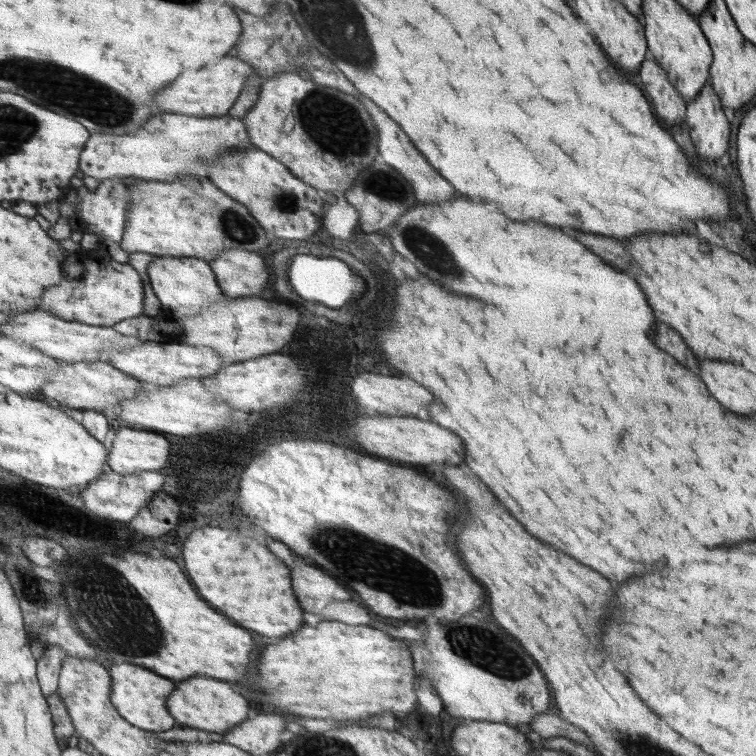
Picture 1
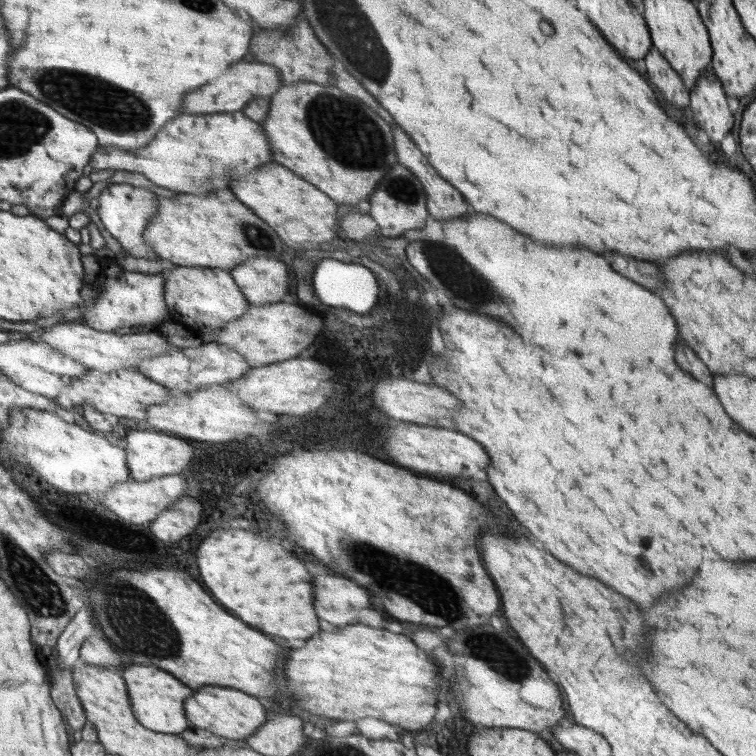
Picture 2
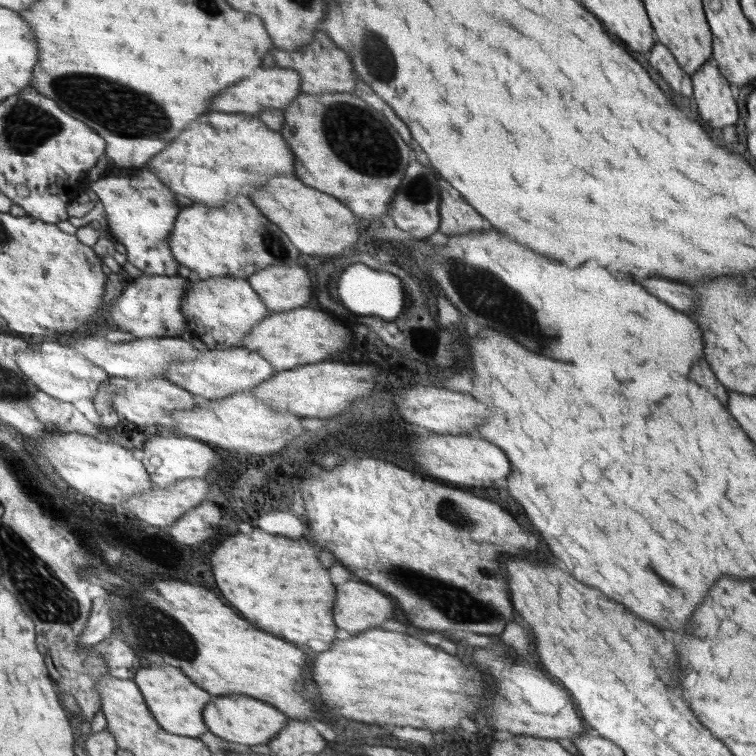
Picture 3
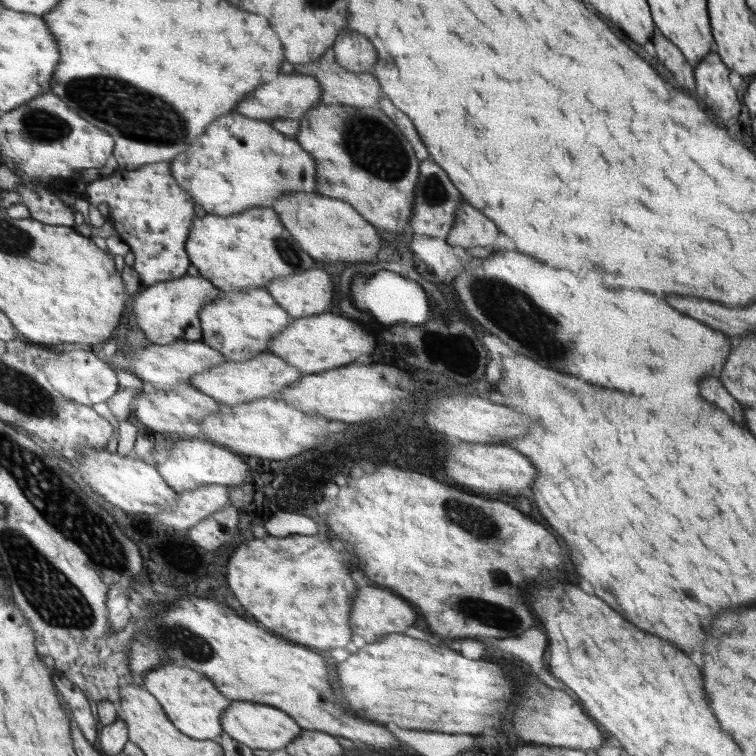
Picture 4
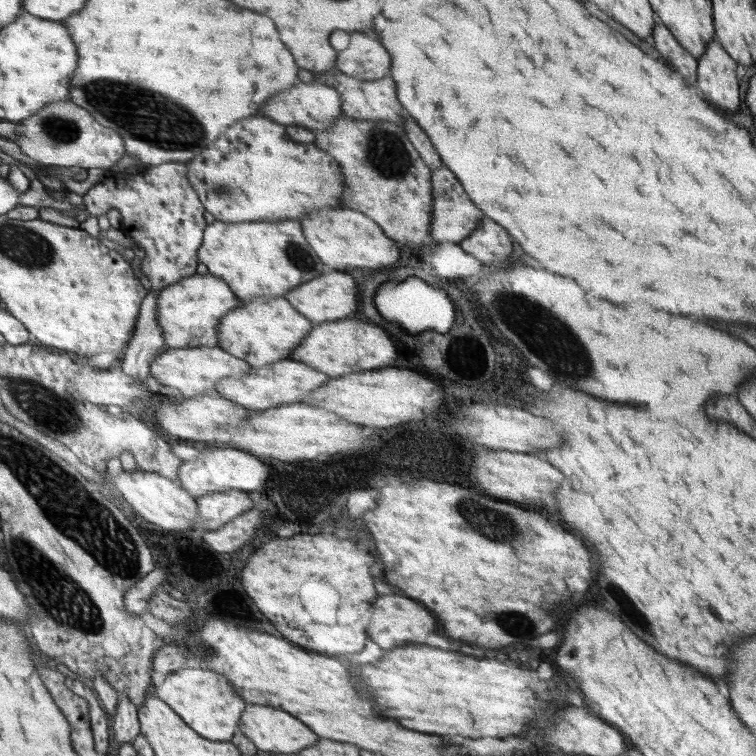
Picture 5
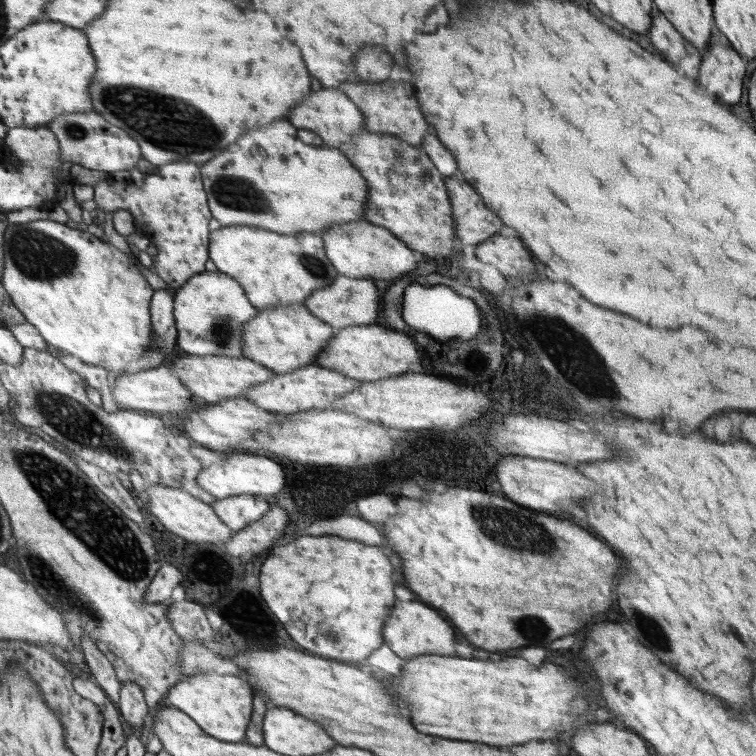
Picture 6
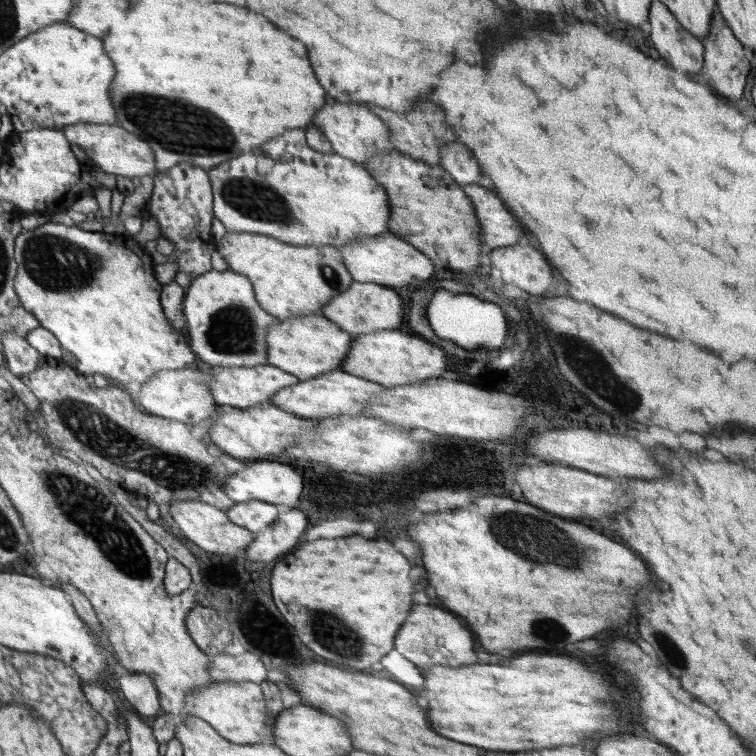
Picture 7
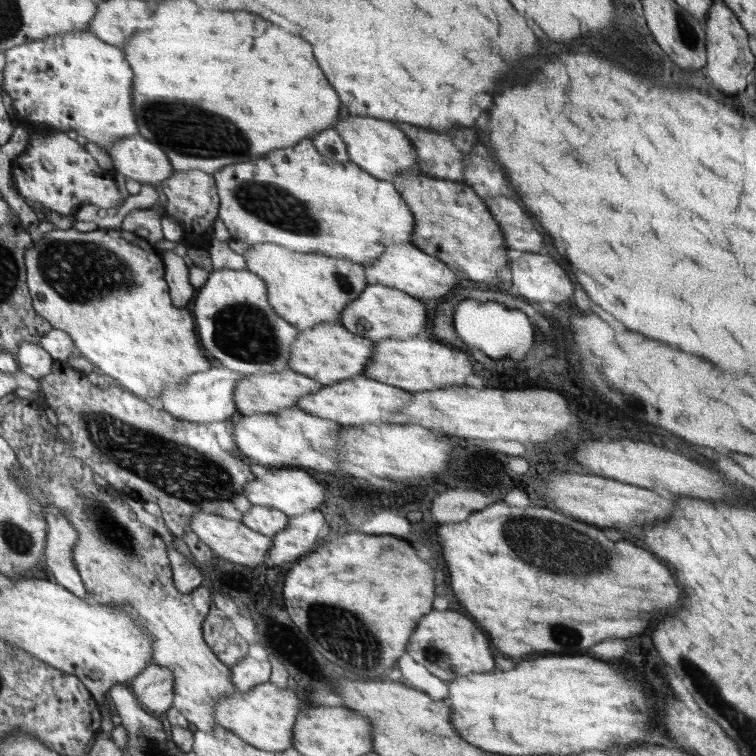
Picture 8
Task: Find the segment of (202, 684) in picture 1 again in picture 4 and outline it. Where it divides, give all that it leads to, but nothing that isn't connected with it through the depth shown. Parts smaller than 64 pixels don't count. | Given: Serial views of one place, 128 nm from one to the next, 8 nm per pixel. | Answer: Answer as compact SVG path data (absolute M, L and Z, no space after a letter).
M233 701L229 710L222 715L222 728L224 734L228 734L238 743L248 746L250 749L262 749L268 751L281 750L289 747L293 740L300 737L301 725L282 709L274 708L273 705L253 703L250 701Z

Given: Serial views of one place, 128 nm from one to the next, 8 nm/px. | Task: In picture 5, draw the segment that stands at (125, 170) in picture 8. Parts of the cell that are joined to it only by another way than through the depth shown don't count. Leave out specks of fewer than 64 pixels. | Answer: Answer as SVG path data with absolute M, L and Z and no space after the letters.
M72 100L48 103L28 119L16 123L16 144L28 158L43 166L80 166L103 168L114 166L126 154L123 138L106 126L100 126L84 108Z

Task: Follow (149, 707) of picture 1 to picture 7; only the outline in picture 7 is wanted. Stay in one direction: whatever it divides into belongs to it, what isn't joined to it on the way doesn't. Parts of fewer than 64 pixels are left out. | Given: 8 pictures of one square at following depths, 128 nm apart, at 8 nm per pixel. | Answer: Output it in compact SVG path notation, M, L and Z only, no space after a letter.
M213 681L198 691L190 691L186 695L185 710L180 714L190 714L213 725L225 740L233 744L272 744L276 731L278 714L269 715L260 684L250 681Z

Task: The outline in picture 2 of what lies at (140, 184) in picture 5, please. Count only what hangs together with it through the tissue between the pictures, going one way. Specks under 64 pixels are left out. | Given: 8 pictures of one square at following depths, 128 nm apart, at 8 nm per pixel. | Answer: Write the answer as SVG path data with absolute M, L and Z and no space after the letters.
M110 183L105 187L98 197L98 216L104 228L120 242L123 251L135 258L156 259L159 258L153 252L152 245L145 240L145 232L149 228L154 218L157 218L158 207L161 202L158 201L158 195L149 189L134 186L127 183Z

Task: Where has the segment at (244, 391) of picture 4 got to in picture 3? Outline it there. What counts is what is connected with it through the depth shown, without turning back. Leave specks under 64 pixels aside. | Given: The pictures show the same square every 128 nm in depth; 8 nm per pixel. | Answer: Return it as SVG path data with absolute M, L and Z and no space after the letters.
M240 346L201 351L196 359L184 360L168 366L162 377L198 398L222 399L236 392L257 388L266 382L266 379L273 378L276 374L278 370L274 368L274 364L270 364L265 357Z

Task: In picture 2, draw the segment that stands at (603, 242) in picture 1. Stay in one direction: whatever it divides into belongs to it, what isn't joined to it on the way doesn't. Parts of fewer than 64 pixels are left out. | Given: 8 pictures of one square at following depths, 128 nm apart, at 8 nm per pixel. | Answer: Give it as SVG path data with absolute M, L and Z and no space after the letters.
M606 252L606 256L612 258L612 268L618 274L634 280L636 284L646 286L646 288L660 286L662 276L660 276L660 270L652 262L642 262L642 260L634 260L628 256L620 256L618 252Z

